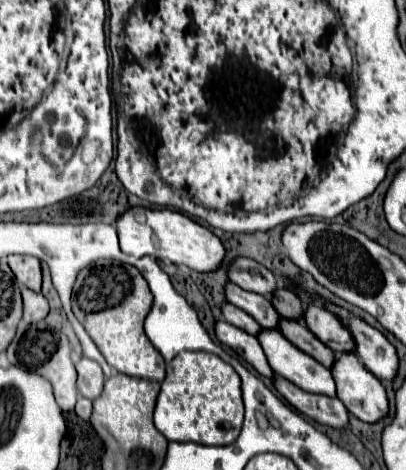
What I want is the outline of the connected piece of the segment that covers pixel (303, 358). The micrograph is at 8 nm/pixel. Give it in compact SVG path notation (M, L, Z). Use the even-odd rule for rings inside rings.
M264 329L258 335L258 341L276 375L288 379L290 383L294 383L296 387L308 393L336 397L330 369L326 369L316 359L312 359L296 345L292 345L280 331Z

